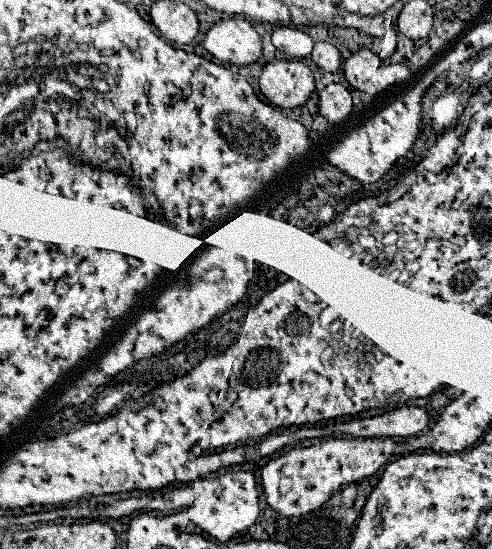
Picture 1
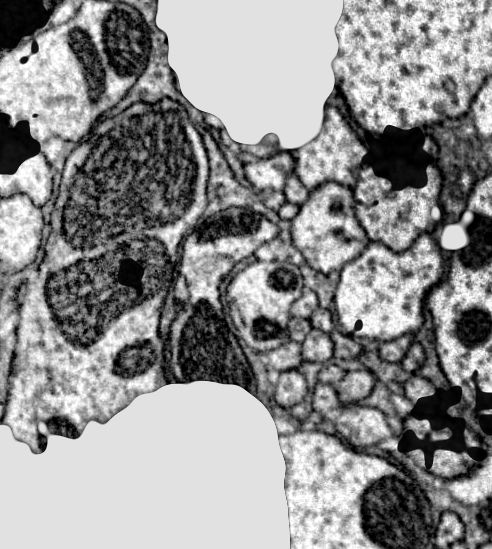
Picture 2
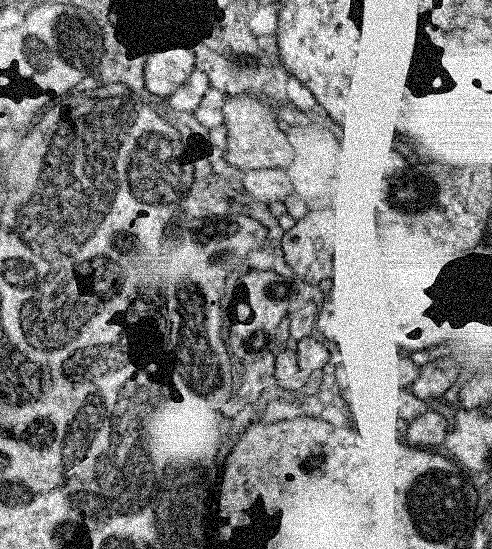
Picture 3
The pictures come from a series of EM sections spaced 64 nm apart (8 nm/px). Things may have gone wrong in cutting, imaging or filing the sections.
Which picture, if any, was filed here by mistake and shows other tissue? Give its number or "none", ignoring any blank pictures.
1

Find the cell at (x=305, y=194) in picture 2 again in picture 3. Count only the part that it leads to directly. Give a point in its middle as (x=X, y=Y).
(x=298, y=208)

